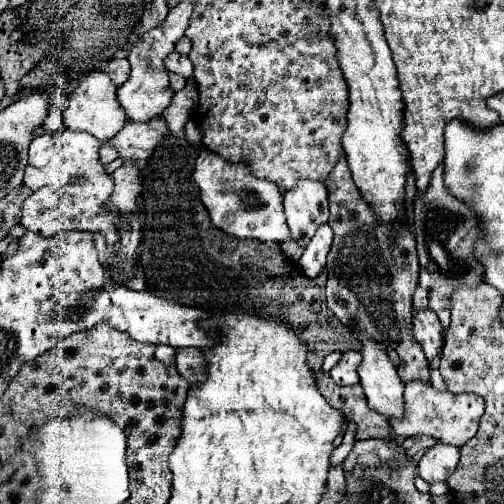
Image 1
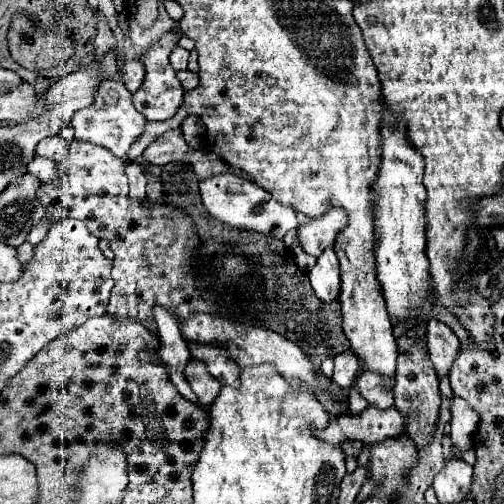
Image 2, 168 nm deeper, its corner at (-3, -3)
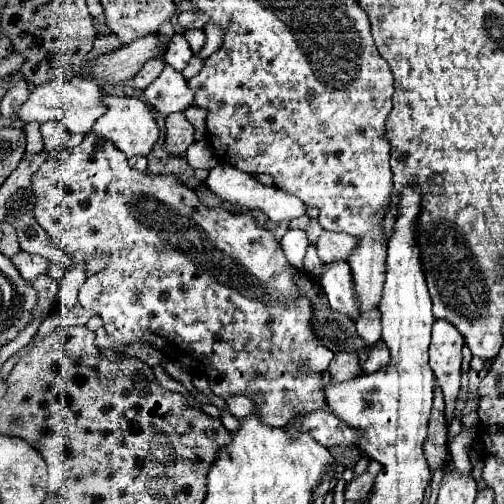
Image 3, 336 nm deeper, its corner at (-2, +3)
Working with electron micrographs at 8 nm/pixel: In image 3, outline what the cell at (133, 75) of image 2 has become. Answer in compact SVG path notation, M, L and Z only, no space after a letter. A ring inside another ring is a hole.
M150 59L150 61L142 67L142 71L134 77L136 89L138 89L138 91L144 91L144 89L162 73L164 67L166 67L166 61L164 61L164 59Z

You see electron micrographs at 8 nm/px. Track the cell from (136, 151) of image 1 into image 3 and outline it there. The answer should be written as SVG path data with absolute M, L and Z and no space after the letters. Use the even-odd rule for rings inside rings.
M172 113L166 119L166 151L172 155L184 155L188 145L194 143L194 127L184 113Z

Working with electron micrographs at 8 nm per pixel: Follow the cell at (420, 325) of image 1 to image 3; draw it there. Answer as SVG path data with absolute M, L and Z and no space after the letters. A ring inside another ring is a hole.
M438 319L432 325L432 343L430 343L430 367L438 379L438 385L446 401L446 419L454 419L454 405L460 391L460 365L462 365L462 347L464 337L458 329Z

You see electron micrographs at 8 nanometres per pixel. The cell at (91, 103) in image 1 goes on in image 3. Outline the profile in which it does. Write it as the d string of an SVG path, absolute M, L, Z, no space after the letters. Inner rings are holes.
M106 95L106 105L108 105L108 111L94 123L92 133L112 141L122 153L126 153L126 157L134 157L134 155L146 157L160 137L158 123L156 123L152 111L146 107L146 103L142 103L138 97Z

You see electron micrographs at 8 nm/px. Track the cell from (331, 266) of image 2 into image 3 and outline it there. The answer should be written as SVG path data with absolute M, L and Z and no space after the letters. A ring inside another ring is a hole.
M330 263L324 265L320 283L328 295L330 307L338 313L358 317L358 303L354 301L354 277L350 277L348 263Z

